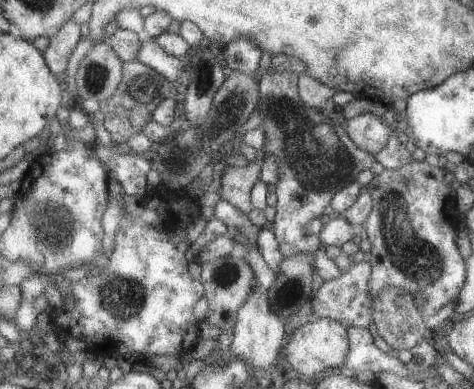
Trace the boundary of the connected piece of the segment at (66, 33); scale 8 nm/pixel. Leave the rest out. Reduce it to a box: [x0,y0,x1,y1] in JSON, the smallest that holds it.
[45,20,84,80]

